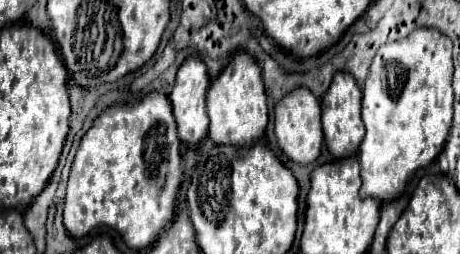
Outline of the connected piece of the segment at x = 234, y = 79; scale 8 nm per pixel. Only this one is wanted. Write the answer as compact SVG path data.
M236 53L228 67L212 81L208 89L208 117L210 139L218 145L254 145L264 137L264 129L268 125L268 105L262 69L254 57L248 53Z

